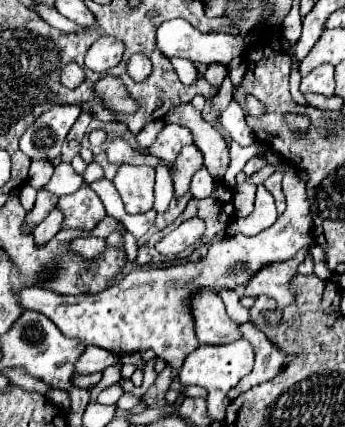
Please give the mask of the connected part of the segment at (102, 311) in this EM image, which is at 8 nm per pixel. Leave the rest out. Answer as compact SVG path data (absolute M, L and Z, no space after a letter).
M285 168L283 192L287 196L287 210L271 228L267 228L255 236L235 234L235 236L229 236L223 240L215 240L215 242L211 242L207 256L201 258L199 262L187 262L187 264L169 266L169 268L135 268L125 278L121 278L119 282L109 286L109 290L101 290L97 294L65 296L65 294L51 292L47 288L25 288L19 294L21 304L25 310L35 310L35 312L41 312L47 318L51 318L57 324L57 328L69 338L81 338L83 342L105 348L117 356L135 354L135 352L151 348L157 356L165 358L171 368L179 370L183 360L187 358L187 354L191 354L199 346L197 336L193 332L193 318L191 318L189 310L185 310L185 298L189 298L189 294L193 294L193 290L197 290L197 286L211 288L211 290L215 290L215 294L219 294L221 290L239 290L245 286L245 282L249 282L249 278L253 278L253 274L257 274L257 270L261 270L261 266L269 266L273 262L285 262L285 260L293 258L293 254L297 254L297 250L301 250L313 242L313 220L309 214L305 182L301 178L297 178L293 168Z

